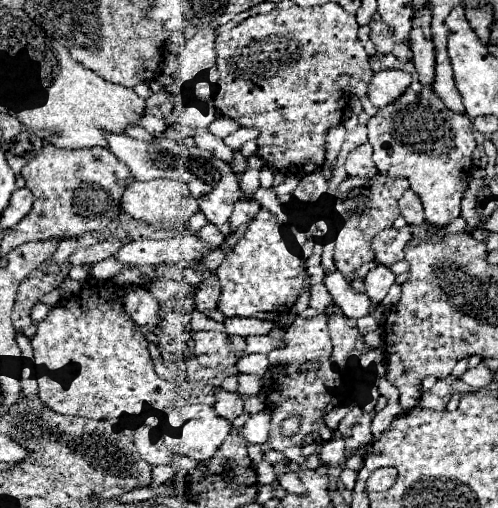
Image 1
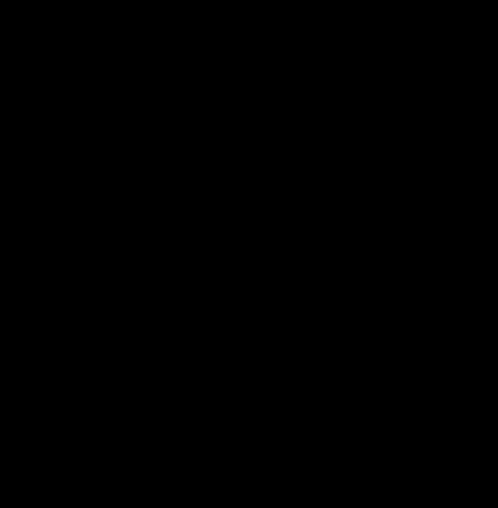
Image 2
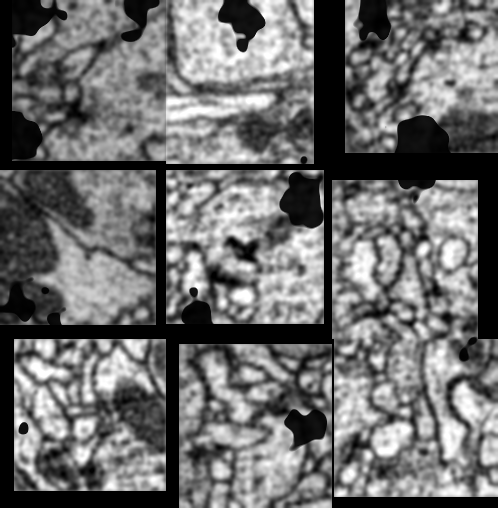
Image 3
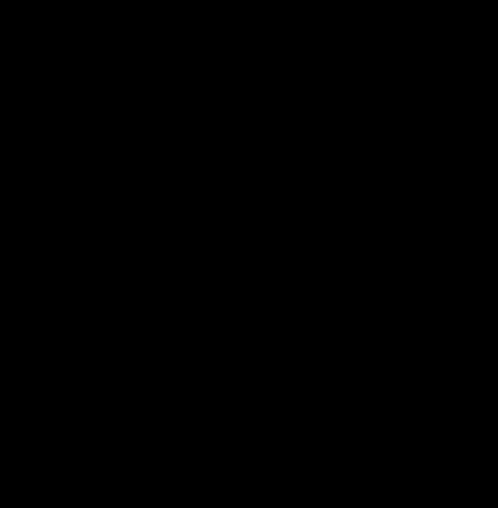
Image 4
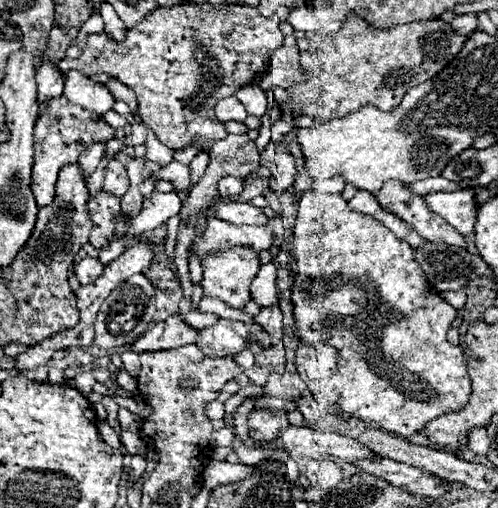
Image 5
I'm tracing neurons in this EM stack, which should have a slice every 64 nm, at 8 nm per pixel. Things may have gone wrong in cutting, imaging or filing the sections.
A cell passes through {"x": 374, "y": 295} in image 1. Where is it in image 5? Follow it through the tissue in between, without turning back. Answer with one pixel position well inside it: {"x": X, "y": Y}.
{"x": 87, "y": 270}

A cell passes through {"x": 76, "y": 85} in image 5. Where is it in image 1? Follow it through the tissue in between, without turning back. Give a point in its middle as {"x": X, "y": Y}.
{"x": 386, "y": 88}

